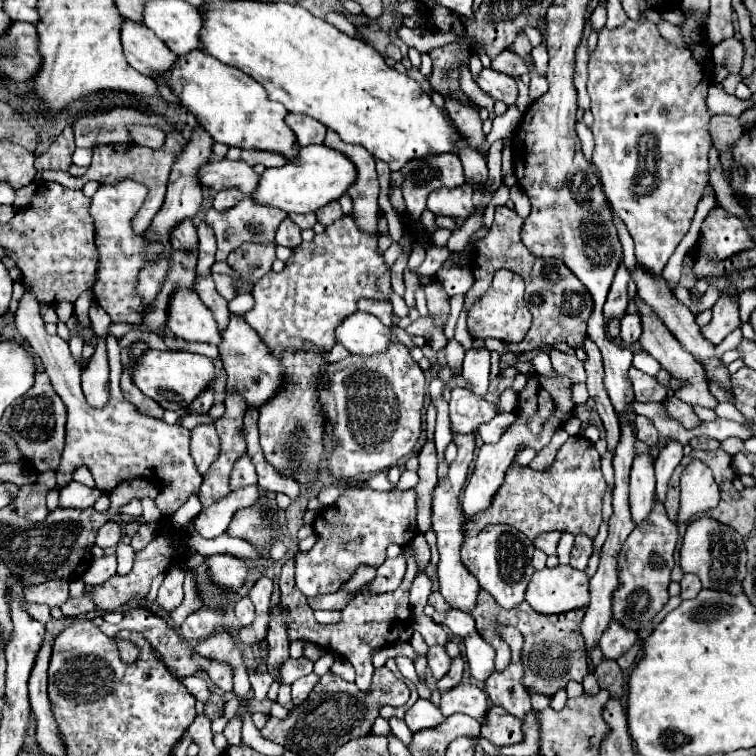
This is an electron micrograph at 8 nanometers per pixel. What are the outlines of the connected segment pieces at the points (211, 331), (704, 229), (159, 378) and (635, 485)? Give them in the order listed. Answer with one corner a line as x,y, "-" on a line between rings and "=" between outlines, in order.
177,290
167,306
167,328
191,342
219,344
221,334
211,316
211,310
203,304
199,294
191,290
=
721,206
709,212
701,226
701,238
705,242
703,250
717,260
729,258
741,250
753,248
753,238
747,234
741,220
727,214
=
145,350
141,358
137,358
135,366
131,368
131,376
135,386
149,398
153,398
159,406
167,410
181,410
187,408
193,398
213,380
213,362
207,356
181,352
181,350
=
635,456
629,482
629,510
635,524
643,522
655,504
655,474
651,456

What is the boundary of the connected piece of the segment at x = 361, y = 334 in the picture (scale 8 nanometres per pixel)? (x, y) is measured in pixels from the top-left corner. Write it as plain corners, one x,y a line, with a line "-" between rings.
357,310
357,314
347,316
335,330
337,342
343,344
351,354
371,356
385,352
393,336
389,326
383,326
375,316

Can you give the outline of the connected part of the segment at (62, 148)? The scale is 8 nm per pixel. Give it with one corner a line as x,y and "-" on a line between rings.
77,116
65,126
65,130
57,136
57,140
49,146
49,150
35,158
37,172
43,172
43,170
63,170
63,172
67,172
69,170
71,154
75,150
75,142
73,142
73,122
75,120
77,120

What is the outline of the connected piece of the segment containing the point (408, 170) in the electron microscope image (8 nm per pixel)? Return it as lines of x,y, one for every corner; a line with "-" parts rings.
433,154
431,158
415,158
399,170
403,174
403,198
411,220
419,220
425,210
427,194
435,188
455,188
465,184
461,160
455,154

